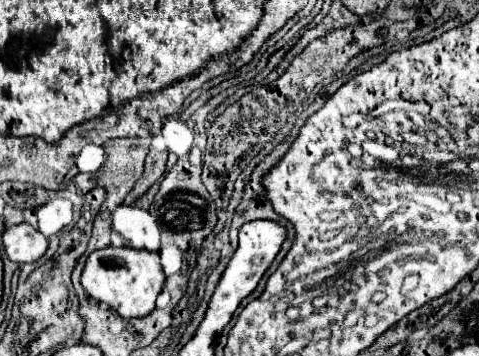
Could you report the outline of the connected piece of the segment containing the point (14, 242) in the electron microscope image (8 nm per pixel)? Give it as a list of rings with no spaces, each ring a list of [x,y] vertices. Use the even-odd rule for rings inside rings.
[[[21,222],[3,232],[3,246],[9,260],[17,264],[25,264],[39,260],[49,244],[39,230],[35,230],[27,222]]]

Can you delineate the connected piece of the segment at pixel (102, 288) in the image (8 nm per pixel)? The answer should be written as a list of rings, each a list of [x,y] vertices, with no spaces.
[[[113,246],[95,250],[89,254],[81,274],[81,286],[87,292],[87,296],[95,298],[97,302],[105,302],[121,318],[147,316],[155,308],[155,300],[163,290],[163,284],[165,274],[159,262],[159,254],[149,250],[129,250]]]

